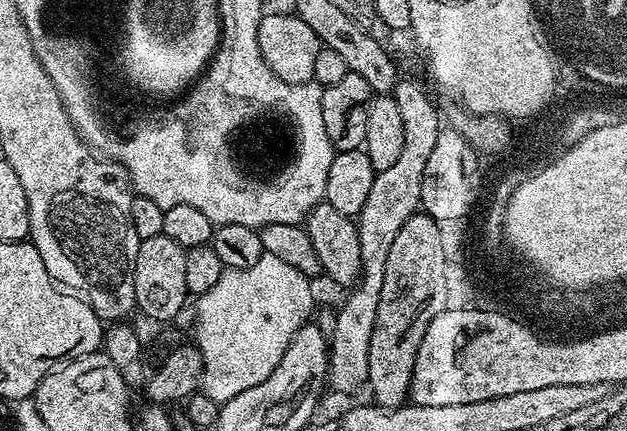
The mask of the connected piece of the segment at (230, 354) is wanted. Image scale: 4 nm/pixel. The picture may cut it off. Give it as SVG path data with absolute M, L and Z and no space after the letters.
M267 252L253 266L225 269L212 290L196 300L194 336L202 358L200 391L221 406L228 398L260 386L280 366L296 330L311 319L314 292L310 284L311 277Z

